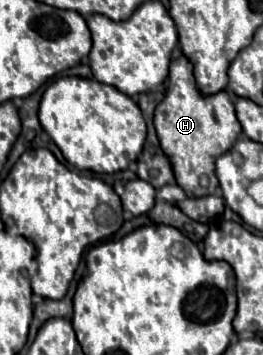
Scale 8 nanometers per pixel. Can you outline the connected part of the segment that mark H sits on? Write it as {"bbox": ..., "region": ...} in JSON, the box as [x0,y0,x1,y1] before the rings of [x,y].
{"bbox":[155,54,241,198],"region":[[[183,54],[171,60],[167,96],[155,108],[155,130],[163,152],[173,164],[177,184],[187,192],[187,196],[199,198],[213,194],[219,186],[215,176],[215,158],[233,146],[241,134],[241,124],[227,90],[219,90],[215,94],[199,92],[193,76],[193,64]]]}

